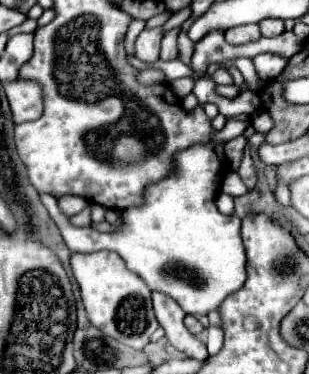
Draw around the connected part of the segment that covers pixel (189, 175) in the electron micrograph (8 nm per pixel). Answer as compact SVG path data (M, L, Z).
M196 145L180 151L174 161L174 173L146 189L144 205L124 211L124 225L116 233L76 227L68 215L60 213L54 197L46 193L40 197L70 251L116 251L150 291L172 297L188 315L208 315L210 311L218 311L222 301L246 281L240 219L236 215L222 215L214 203L220 193L220 183L228 173L228 163L222 145Z

